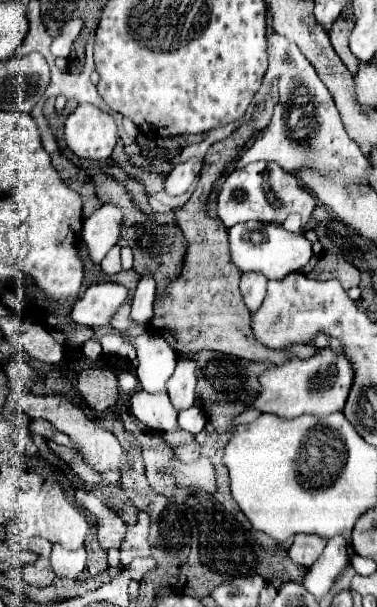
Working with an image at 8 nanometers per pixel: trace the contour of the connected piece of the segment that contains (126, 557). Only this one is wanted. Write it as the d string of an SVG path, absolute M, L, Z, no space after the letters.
M138 511L138 521L136 525L130 525L126 529L124 541L120 545L120 559L124 565L130 565L134 557L148 557L150 555L150 545L148 545L148 527L150 527L150 517L144 511Z

